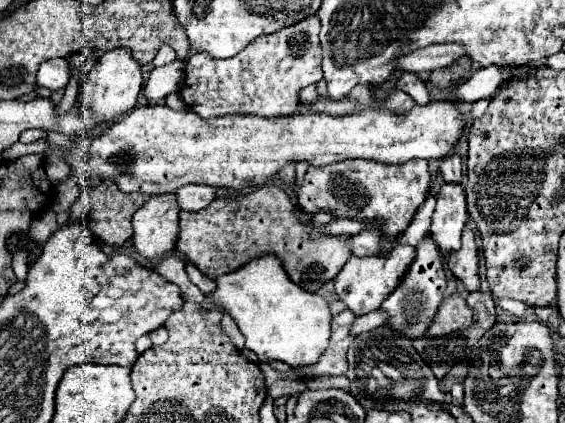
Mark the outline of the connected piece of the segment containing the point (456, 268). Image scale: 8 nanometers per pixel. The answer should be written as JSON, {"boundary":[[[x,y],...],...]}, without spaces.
{"boundary":[[[466,222],[464,232],[462,232],[462,246],[460,250],[454,250],[452,254],[448,254],[446,258],[446,266],[450,268],[450,272],[464,282],[466,290],[476,290],[480,288],[480,258],[478,258],[478,248],[474,242],[474,222]]]}

